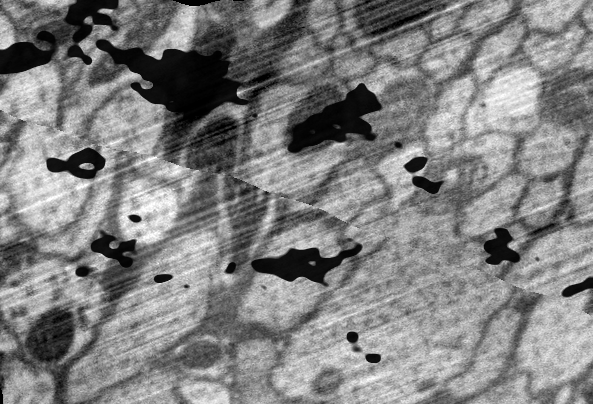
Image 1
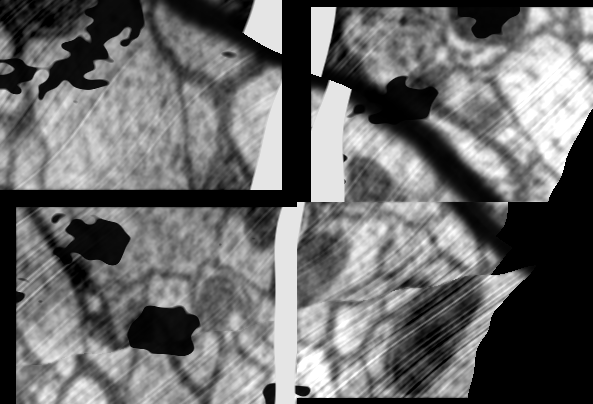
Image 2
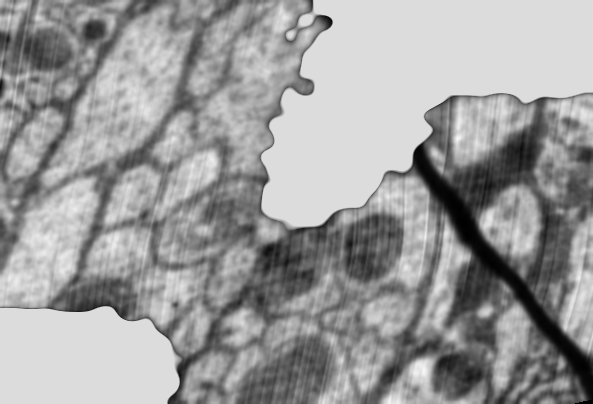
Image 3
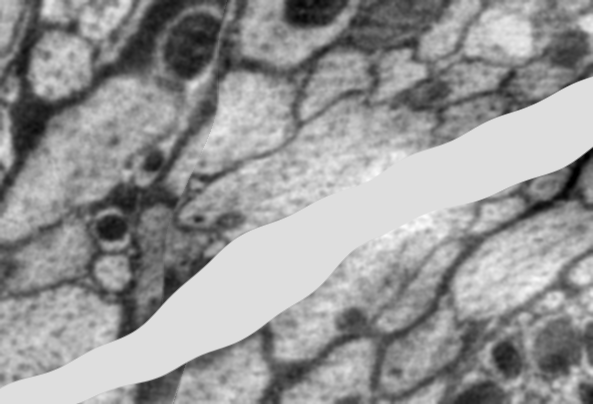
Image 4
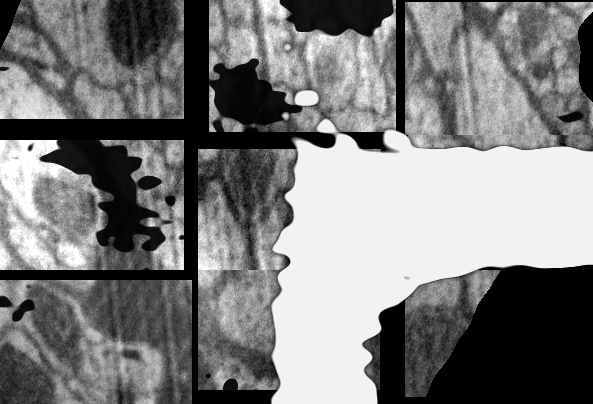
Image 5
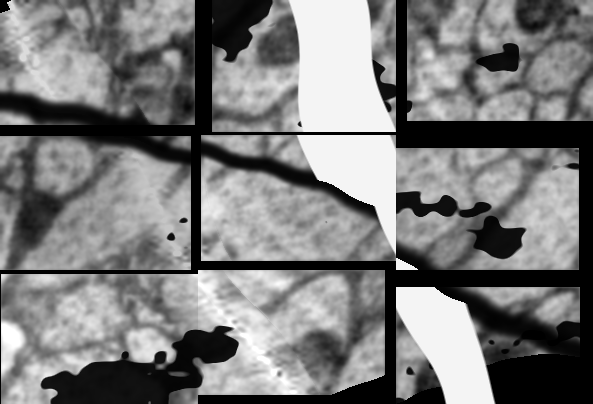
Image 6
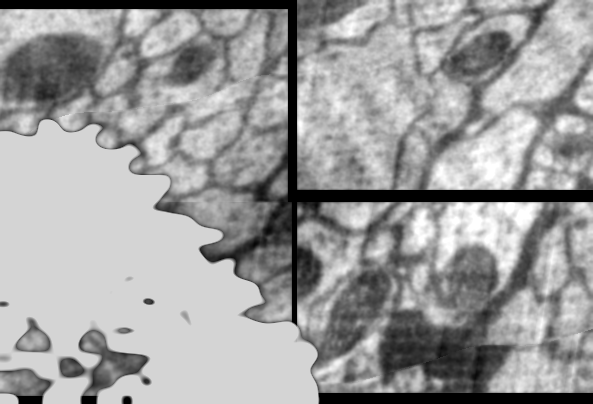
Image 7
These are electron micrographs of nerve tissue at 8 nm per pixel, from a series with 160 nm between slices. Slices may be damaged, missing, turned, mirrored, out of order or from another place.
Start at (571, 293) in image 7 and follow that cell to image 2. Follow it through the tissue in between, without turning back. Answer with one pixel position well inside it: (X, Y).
(407, 241)

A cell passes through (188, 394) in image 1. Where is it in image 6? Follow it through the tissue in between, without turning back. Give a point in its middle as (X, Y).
(147, 346)

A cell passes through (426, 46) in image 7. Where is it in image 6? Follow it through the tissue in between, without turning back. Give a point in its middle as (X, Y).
(508, 114)

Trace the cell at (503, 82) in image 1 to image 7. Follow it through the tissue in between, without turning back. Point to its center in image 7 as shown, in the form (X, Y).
(178, 178)

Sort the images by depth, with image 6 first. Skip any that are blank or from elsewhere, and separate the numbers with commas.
6, 4, 1, 3, 2, 5, 7

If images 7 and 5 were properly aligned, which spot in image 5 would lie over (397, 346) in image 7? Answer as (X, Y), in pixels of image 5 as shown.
(118, 323)

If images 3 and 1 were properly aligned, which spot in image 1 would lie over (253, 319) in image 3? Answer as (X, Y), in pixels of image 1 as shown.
(424, 80)

